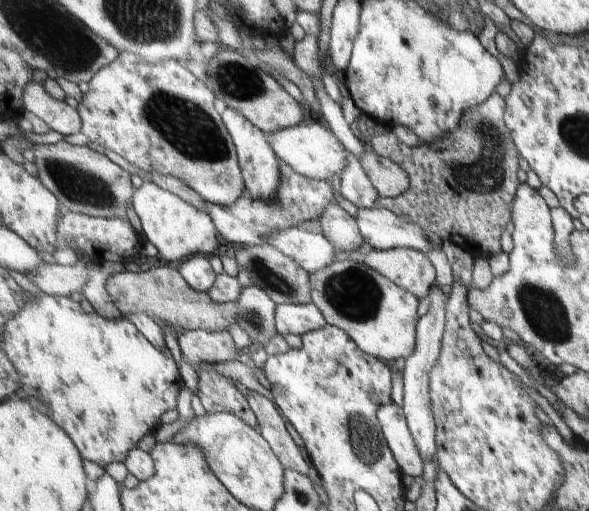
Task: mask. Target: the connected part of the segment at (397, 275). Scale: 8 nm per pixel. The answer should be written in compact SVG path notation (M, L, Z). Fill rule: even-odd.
M367 247L355 253L336 252L336 260L352 258L377 269L381 274L411 291L419 300L429 296L435 285L435 268L424 252L409 247L375 249Z

